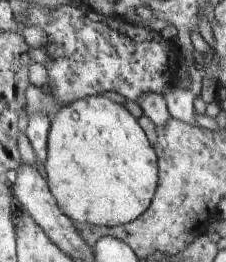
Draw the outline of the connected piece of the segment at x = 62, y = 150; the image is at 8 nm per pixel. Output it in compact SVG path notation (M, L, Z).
M92 95L63 106L51 120L45 176L60 210L73 222L115 227L135 221L152 205L158 189L155 152L123 105Z

